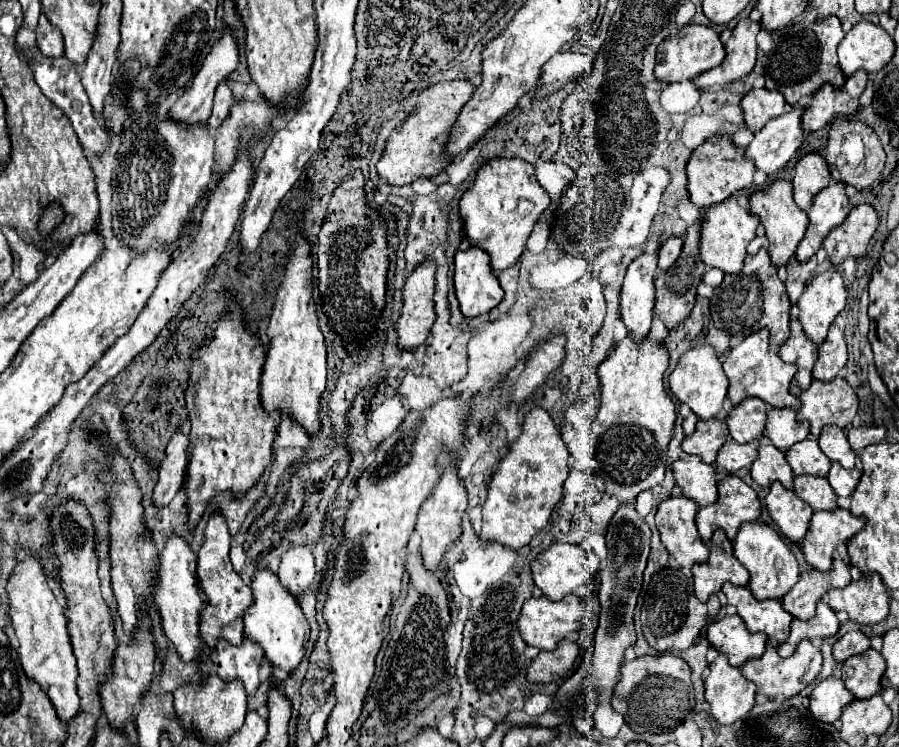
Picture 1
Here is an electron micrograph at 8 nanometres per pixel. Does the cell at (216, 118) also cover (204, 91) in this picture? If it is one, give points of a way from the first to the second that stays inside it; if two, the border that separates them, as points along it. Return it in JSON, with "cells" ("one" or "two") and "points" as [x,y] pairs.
{"cells":"two","points":[[207,124],[213,109],[213,100],[215,97],[216,89],[218,88],[218,85],[220,83],[226,82]]}

